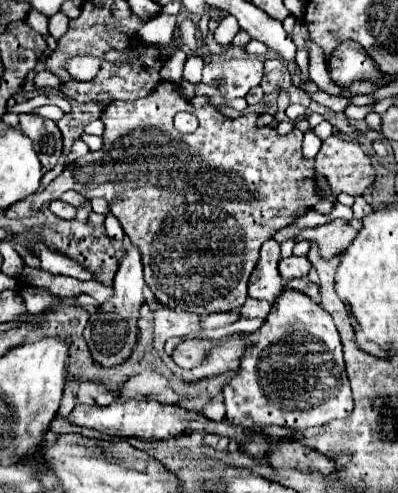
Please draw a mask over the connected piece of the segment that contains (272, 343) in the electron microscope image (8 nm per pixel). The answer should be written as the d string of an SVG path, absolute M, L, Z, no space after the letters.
M284 289L260 329L232 337L246 337L248 341L238 373L224 385L226 419L232 425L308 429L352 413L354 399L336 325L308 295Z

